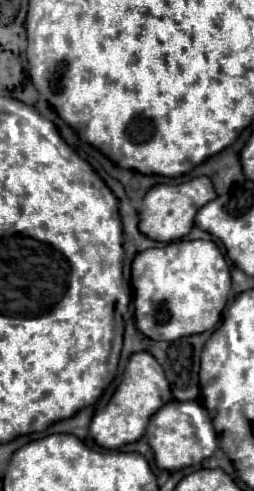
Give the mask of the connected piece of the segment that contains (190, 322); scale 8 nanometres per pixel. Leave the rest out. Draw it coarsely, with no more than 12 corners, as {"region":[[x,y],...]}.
{"region":[[175,241],[131,265],[143,335],[213,329],[233,277],[213,241]]}

